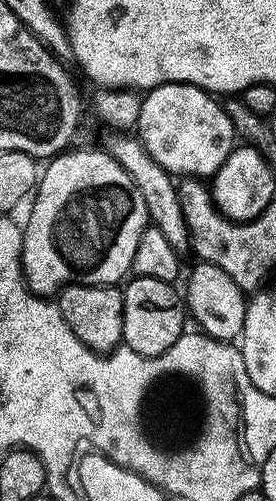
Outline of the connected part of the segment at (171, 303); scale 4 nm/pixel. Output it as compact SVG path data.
M137 276L125 283L122 290L122 342L129 353L138 354L143 360L158 359L168 352L168 348L172 348L172 344L176 344L178 337L187 329L186 322L188 323L186 303L175 283Z

